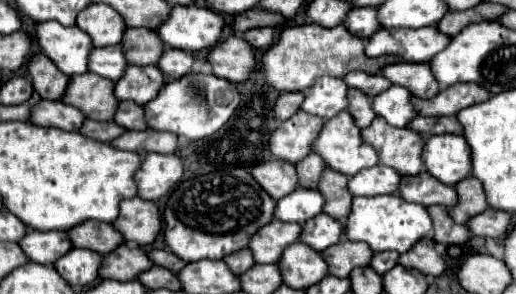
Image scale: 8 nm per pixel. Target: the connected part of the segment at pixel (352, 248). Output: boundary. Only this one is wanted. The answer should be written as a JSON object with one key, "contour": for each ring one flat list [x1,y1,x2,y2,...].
{"contour":[[340,240,338,244,328,246,320,254,328,264,328,274,332,274,336,278,348,278,352,268,368,266,374,252,364,242]]}

